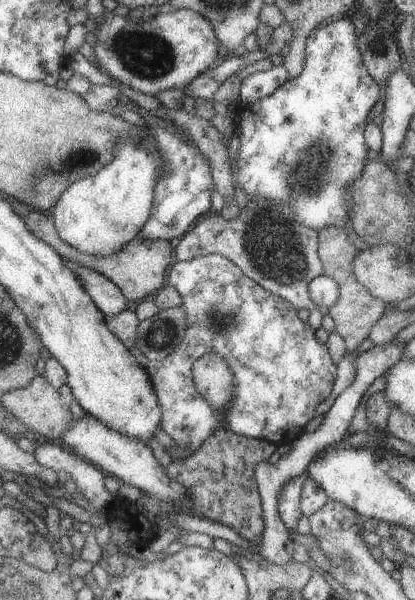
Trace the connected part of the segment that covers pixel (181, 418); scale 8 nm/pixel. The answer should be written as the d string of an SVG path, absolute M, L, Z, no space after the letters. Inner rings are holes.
M208 254L208 255L203 255L200 257L195 257L192 258L191 260L188 261L177 261L174 260L173 263L170 265L168 270L166 271L166 282L165 284L171 285L175 290L179 293L180 296L180 306L181 310L183 310L184 315L185 315L185 330L184 330L184 335L183 338L181 339L181 342L175 347L175 350L171 352L170 355L167 355L163 360L160 361L147 361L145 362L145 357L141 356L135 348L131 348L129 352L133 354L133 358L137 360L139 363L140 367L143 367L146 370L146 373L149 375L149 378L151 379L151 384L153 387L153 390L155 391L156 394L156 399L158 400L158 405L160 406L160 413L161 413L161 420L159 423L159 426L161 430L166 434L168 434L172 440L175 442L176 445L178 445L181 448L189 446L193 446L193 448L198 449L199 446L201 446L201 443L214 432L215 426L217 426L217 422L222 420L222 416L224 417L224 426L231 430L231 432L234 432L236 435L241 435L250 439L259 439L259 440L267 440L269 442L272 442L275 446L279 446L282 448L287 448L290 443L292 443L295 438L297 438L301 433L304 432L305 425L311 418L313 418L313 414L315 414L315 407L325 400L327 396L329 396L329 393L331 392L331 386L333 386L333 380L335 380L335 372L337 372L337 367L333 362L331 361L331 358L329 357L329 354L327 353L327 346L326 344L320 344L315 340L315 334L314 331L309 327L307 323L302 322L298 317L297 317L297 310L296 308L293 308L291 304L289 304L286 300L283 300L282 298L279 298L278 296L275 296L274 294L271 294L270 292L267 292L266 290L263 290L256 282L253 282L250 278L247 278L228 258L225 258L224 256L218 255L218 254ZM207 353L215 353L227 366L231 369L231 372L233 373L233 378L232 378L232 383L233 383L233 390L232 393L230 394L229 400L224 404L224 413L222 416L220 415L219 411L216 411L206 400L203 398L196 389L196 386L194 385L193 379L191 377L191 370L192 370L192 362L196 359L199 358L201 355Z

